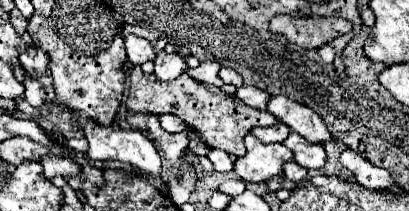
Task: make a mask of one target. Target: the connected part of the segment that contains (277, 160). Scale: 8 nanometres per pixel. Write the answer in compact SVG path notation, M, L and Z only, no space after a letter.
M255 136L245 138L247 154L237 158L233 170L245 182L269 182L283 172L285 158L293 160L293 154L283 144L261 144Z

